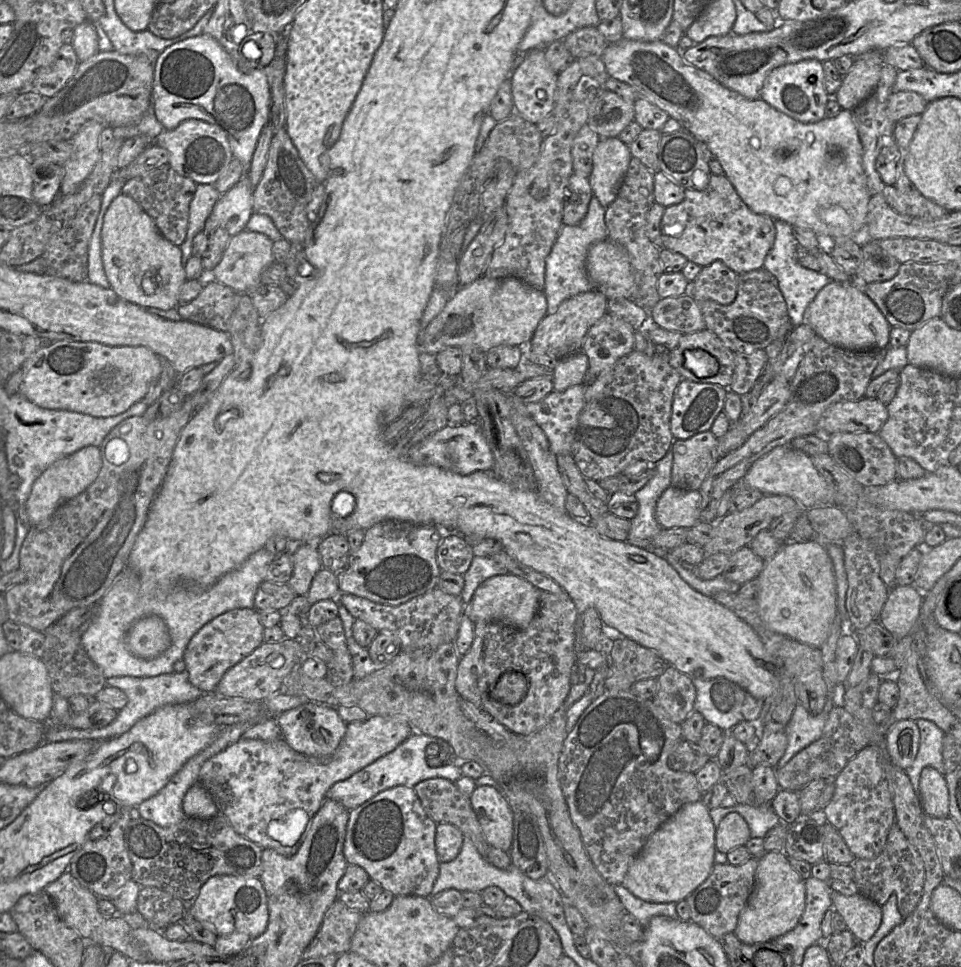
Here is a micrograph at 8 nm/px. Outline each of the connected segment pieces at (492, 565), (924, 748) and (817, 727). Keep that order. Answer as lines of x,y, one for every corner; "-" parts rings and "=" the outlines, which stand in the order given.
474,556
469,569
463,574
464,588
461,599
464,604
471,603
473,595
478,586
486,579
509,573
503,566
495,562
491,557
=
918,719
916,723
920,731
919,750
913,764
904,771
910,778
915,793
920,797
920,777
924,768
931,767
942,775
945,774
942,756
945,733
930,720
=
828,696
824,709
816,715
809,713
800,703
797,704
785,728
787,748
776,768
784,767
797,753
818,740
835,702

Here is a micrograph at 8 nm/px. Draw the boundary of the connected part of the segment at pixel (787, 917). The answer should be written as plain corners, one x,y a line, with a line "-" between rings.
766,852
755,871
753,891
739,915
734,934
745,944
771,941
792,930
805,908
805,880
791,866
784,852

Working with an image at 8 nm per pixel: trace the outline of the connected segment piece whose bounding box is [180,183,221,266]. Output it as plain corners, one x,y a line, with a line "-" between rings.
198,184
190,202
188,229
184,242
180,245
183,266
192,254
192,242
197,233
203,230
205,221
212,213
213,207
220,197
213,184

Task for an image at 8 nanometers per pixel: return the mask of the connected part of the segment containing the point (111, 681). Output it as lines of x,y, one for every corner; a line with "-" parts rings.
187,671
172,672
154,677
109,677
106,685
121,689
128,698
127,704
118,711
116,718
107,726
100,729
75,729
61,724
53,724
52,719
47,718
44,722
44,742
61,742
69,740
109,740
129,731
138,721
145,718
156,708
171,704
185,704
199,698
204,692
195,687
189,681

